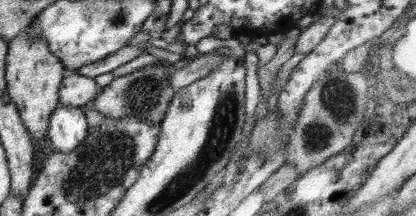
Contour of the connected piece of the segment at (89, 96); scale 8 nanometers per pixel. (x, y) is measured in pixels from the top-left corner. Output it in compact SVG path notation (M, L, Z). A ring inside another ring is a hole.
M72 71L66 73L62 80L59 103L83 108L88 101L92 101L100 93L100 90L101 86L96 83L95 78L84 77Z

